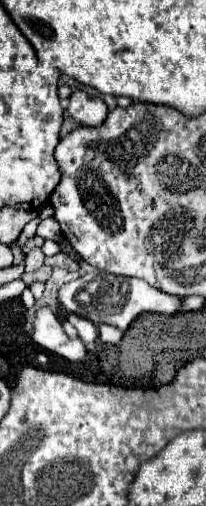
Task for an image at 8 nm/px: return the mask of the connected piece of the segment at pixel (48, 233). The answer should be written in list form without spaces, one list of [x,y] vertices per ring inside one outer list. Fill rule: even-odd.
[[[47,217],[37,225],[37,235],[43,239],[51,239],[51,241],[59,241],[61,237],[61,229],[59,223],[55,221],[55,217]]]

